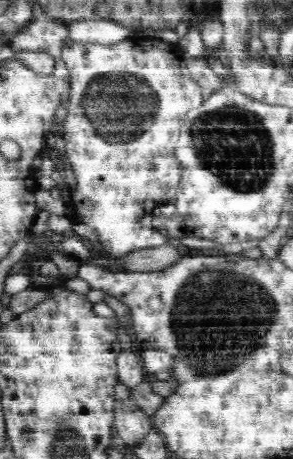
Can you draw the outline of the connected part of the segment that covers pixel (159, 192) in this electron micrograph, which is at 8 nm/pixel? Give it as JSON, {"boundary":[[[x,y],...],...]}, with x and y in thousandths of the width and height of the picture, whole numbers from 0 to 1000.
{"boundary":[[[229,78],[212,87],[208,122],[215,135],[235,146],[242,155],[242,200],[235,200],[235,231],[229,242],[229,279],[218,288],[222,309],[222,336],[256,388],[263,392],[263,414],[256,418],[229,418],[232,434],[229,447],[235,447],[256,466],[290,464],[283,481],[287,486],[324,497],[331,510],[341,516],[348,529],[348,547],[355,553],[379,558],[382,562],[413,562],[468,540],[502,540],[502,536],[549,536],[573,527],[570,514],[560,503],[539,505],[522,497],[485,495],[471,486],[474,475],[491,466],[505,466],[532,449],[563,440],[590,438],[597,431],[601,414],[608,410],[611,394],[618,394],[625,379],[625,364],[611,353],[611,346],[597,340],[597,327],[608,322],[611,290],[621,279],[621,259],[652,240],[693,231],[700,214],[693,214],[689,187],[666,179],[652,170],[652,159],[642,150],[642,122],[625,115],[601,96],[536,96],[543,85],[509,87],[515,96],[495,96],[495,83],[433,83],[420,89],[389,94],[345,94],[331,89],[283,89],[283,85],[242,83]]]}

